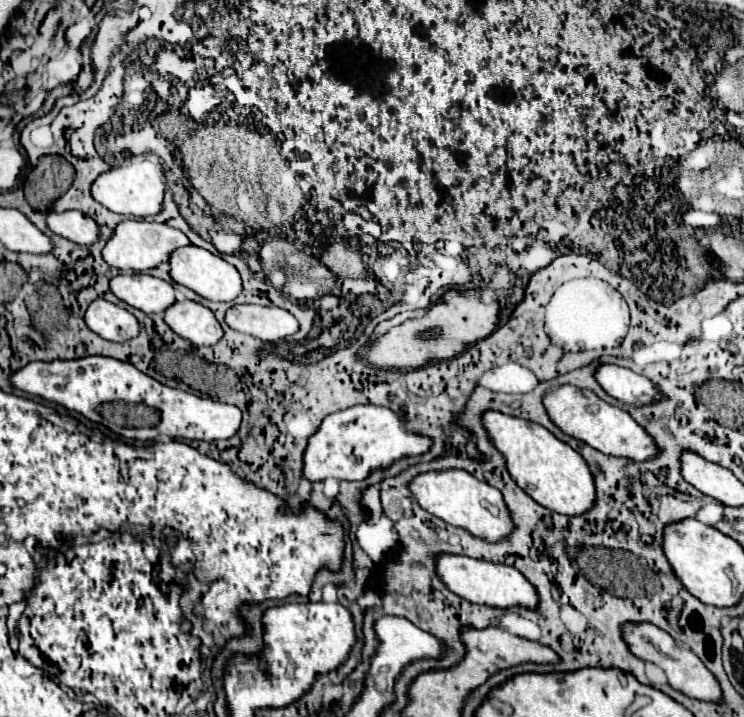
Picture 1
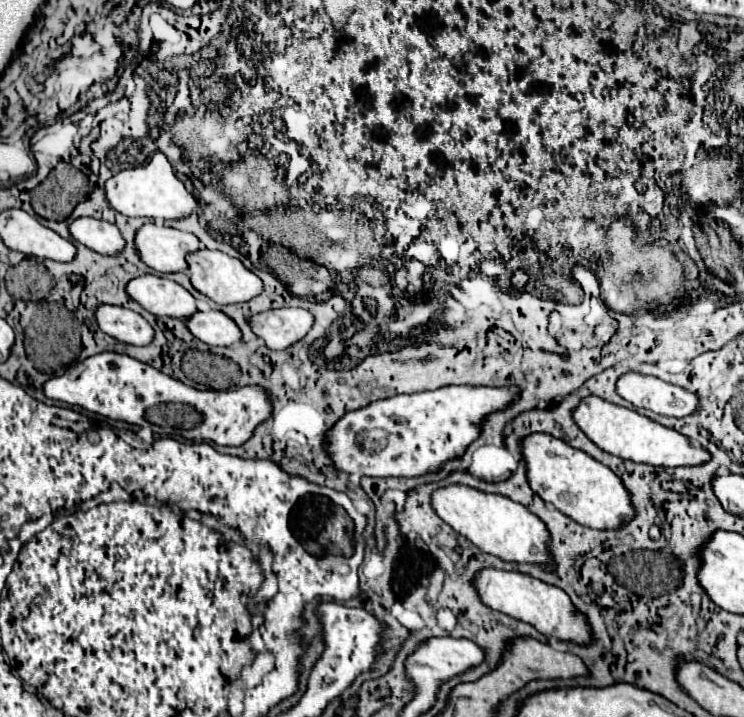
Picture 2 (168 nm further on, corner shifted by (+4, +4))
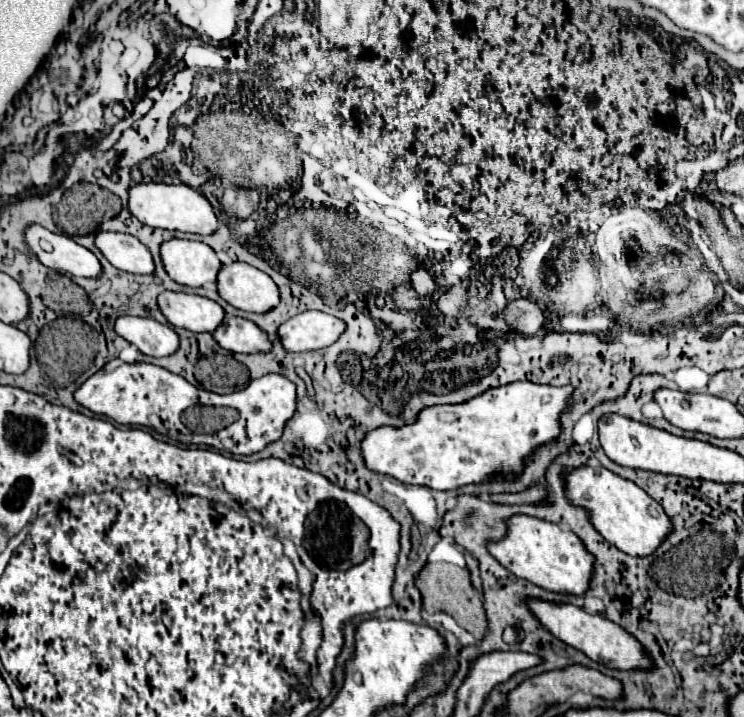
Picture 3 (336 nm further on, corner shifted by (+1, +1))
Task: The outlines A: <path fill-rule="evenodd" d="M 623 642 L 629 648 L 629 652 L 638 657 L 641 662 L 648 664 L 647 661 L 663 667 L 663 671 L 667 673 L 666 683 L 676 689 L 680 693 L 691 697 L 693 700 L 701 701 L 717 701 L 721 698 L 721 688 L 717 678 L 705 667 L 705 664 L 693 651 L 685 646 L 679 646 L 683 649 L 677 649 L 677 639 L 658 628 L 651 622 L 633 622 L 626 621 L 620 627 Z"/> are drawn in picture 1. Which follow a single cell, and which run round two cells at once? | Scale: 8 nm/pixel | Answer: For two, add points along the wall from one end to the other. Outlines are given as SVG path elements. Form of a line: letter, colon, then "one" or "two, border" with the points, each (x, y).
A: one

